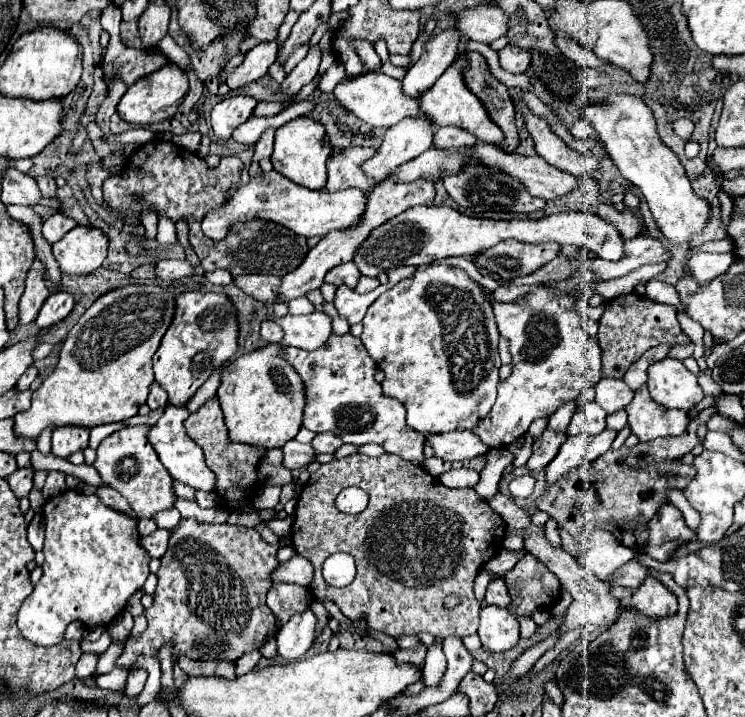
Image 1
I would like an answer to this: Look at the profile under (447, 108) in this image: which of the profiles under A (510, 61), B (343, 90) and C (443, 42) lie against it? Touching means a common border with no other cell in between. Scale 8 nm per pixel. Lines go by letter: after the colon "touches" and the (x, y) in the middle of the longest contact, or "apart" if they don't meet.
A: apart
B: touches (421, 109)
C: touches (440, 75)

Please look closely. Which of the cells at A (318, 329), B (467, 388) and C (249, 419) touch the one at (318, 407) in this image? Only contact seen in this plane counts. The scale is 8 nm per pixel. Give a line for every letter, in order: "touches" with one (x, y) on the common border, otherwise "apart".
A: touches (307, 349)
B: touches (405, 412)
C: touches (301, 382)

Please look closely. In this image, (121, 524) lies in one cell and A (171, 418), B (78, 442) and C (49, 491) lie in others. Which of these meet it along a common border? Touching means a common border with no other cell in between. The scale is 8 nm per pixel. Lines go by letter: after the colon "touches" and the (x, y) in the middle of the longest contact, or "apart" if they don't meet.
A: apart
B: apart
C: touches (57, 495)

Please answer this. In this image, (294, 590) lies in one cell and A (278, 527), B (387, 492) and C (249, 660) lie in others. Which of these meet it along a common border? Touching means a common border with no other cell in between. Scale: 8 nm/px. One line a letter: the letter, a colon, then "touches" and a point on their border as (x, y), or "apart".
A: apart
B: touches (310, 592)
C: apart

